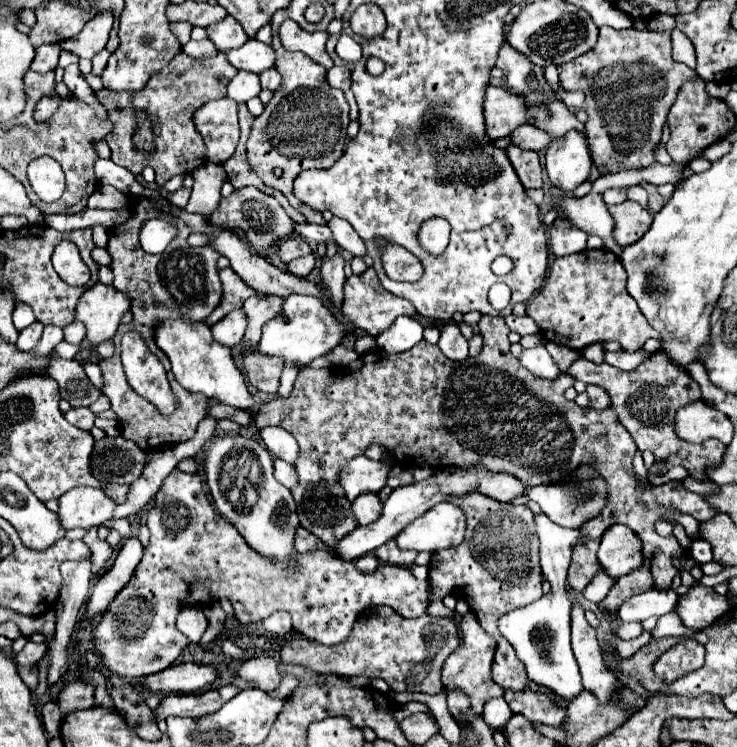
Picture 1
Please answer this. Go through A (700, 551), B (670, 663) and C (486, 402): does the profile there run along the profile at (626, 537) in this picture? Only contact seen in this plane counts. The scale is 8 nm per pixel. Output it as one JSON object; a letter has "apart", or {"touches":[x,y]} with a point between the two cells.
{"A":"apart","B":"apart","C":{"touches":[602,536]}}

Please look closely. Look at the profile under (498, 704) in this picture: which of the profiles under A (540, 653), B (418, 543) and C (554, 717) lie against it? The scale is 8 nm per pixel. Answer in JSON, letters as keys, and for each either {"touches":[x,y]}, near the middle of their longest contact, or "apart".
{"A":"apart","B":"apart","C":{"touches":[508,705]}}

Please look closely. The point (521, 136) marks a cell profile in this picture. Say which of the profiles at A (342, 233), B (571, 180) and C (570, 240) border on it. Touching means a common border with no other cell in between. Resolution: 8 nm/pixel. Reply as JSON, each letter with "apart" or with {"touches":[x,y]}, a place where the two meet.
{"A":"apart","B":{"touches":[548,145]},"C":"apart"}

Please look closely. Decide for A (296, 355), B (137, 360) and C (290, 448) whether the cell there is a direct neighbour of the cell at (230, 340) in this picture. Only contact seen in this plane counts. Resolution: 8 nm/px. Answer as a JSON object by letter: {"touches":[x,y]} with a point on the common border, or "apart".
{"A":"apart","B":"apart","C":"apart"}

